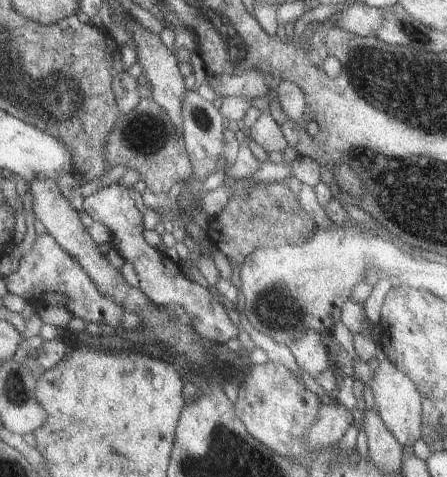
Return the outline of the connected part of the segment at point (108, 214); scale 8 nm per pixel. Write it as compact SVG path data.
M111 183L111 185L101 185L95 193L83 199L81 203L83 213L91 217L93 223L103 225L109 231L109 245L123 263L129 263L139 279L139 291L153 303L153 305L165 305L165 303L179 303L183 311L193 311L195 321L209 321L209 333L219 333L219 345L225 345L233 339L237 339L243 331L235 327L229 317L225 315L225 309L209 295L207 289L199 287L197 283L189 281L181 269L177 259L171 253L163 253L159 249L149 247L143 241L143 215L135 209L135 203L131 195L127 193L123 183Z

